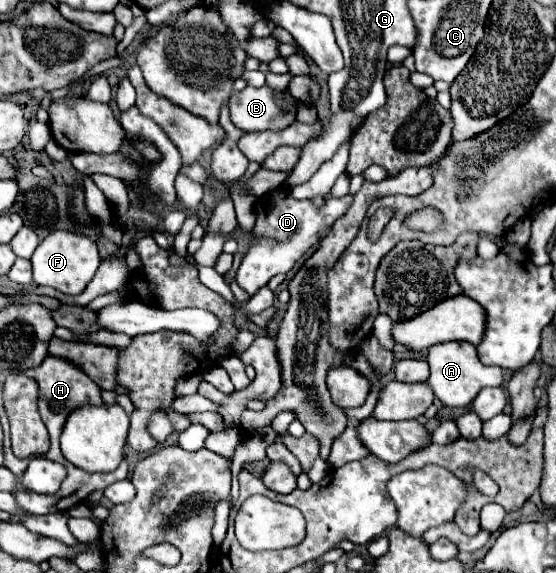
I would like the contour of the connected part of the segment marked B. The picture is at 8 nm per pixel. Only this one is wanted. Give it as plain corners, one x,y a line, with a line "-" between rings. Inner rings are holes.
247,86
241,92
233,92
229,98
229,110
231,110
231,122
243,130
243,132
261,132
261,130
283,130
289,124
295,122
297,110
299,110
301,102
297,98
291,96
291,92
285,90
275,90
271,86
263,86
263,88
251,88
-
277,96
283,96
283,100
289,104
287,110
283,110
277,102

